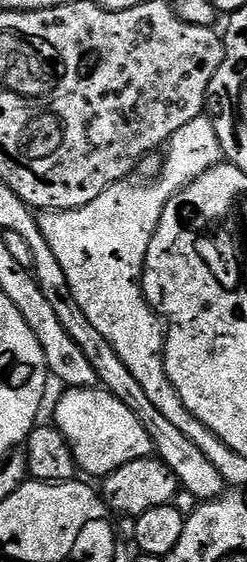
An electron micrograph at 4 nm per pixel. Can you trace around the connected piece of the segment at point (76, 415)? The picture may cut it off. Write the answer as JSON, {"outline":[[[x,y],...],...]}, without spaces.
{"outline":[[[100,387],[66,388],[64,392],[57,401],[52,420],[63,439],[67,439],[67,447],[71,447],[71,455],[82,474],[90,473],[96,479],[104,479],[135,459],[154,456],[151,435],[143,431],[143,423],[139,423],[139,419],[135,419],[115,395]]]}

